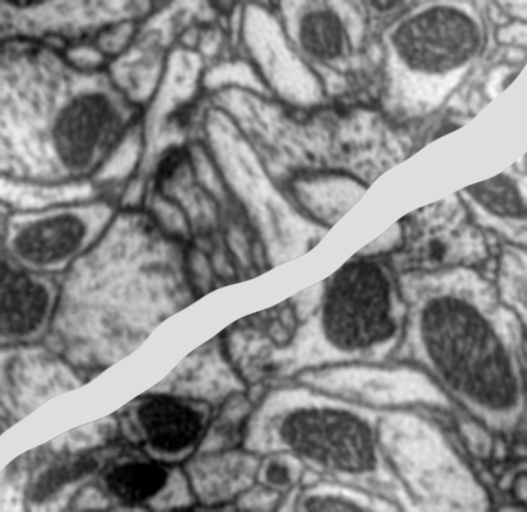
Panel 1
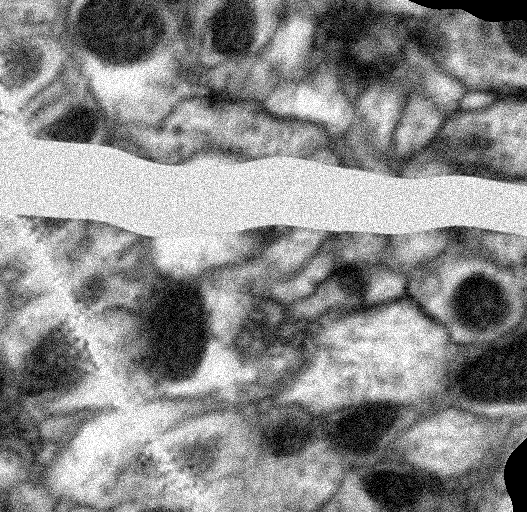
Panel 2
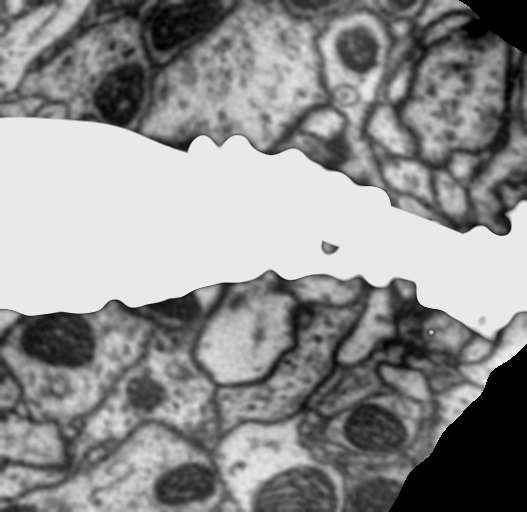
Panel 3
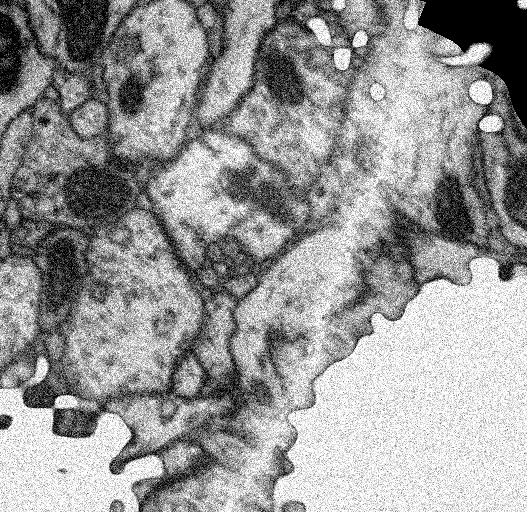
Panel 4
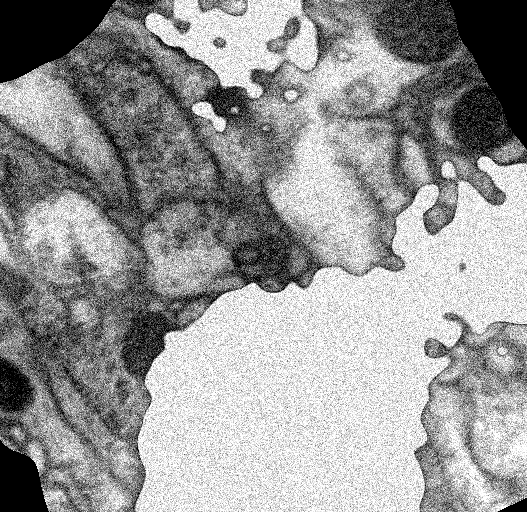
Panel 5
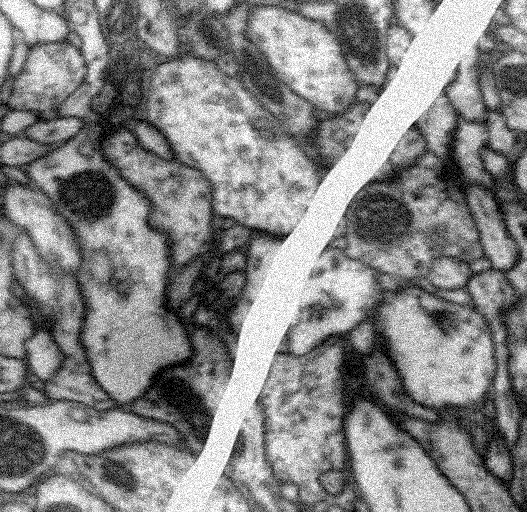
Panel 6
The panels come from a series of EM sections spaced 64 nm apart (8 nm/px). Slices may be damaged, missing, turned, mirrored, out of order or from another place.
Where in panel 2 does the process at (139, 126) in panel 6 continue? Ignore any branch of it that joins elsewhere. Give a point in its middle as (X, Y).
(382, 286)

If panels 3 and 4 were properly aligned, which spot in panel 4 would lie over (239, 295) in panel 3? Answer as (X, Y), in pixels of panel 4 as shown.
(277, 275)

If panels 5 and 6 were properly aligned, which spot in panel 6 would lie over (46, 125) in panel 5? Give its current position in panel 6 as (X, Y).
(417, 482)

